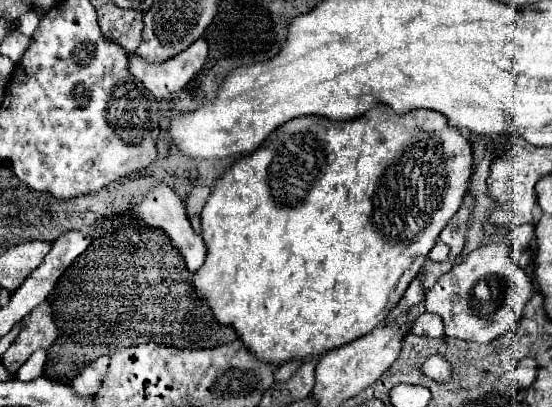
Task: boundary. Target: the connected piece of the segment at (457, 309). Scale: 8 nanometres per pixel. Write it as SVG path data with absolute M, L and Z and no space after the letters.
M503 237L495 239L495 243L471 251L459 265L443 275L425 297L425 307L443 319L447 337L491 343L493 339L515 331L515 325L523 317L523 309L533 295L533 283L529 273L513 265L509 251L523 251L525 247L505 243Z

